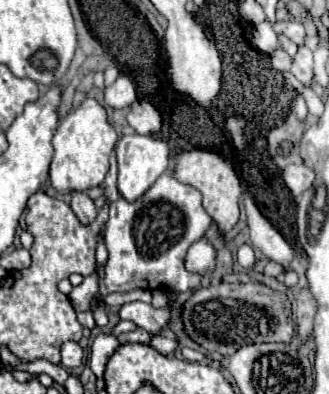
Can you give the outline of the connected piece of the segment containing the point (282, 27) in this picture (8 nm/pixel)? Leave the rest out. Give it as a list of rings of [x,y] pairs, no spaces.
[[[277,21],[273,25],[274,30],[277,33],[283,33],[292,41],[294,41],[298,46],[304,42],[305,39],[305,29],[302,24],[292,22],[292,21]]]

